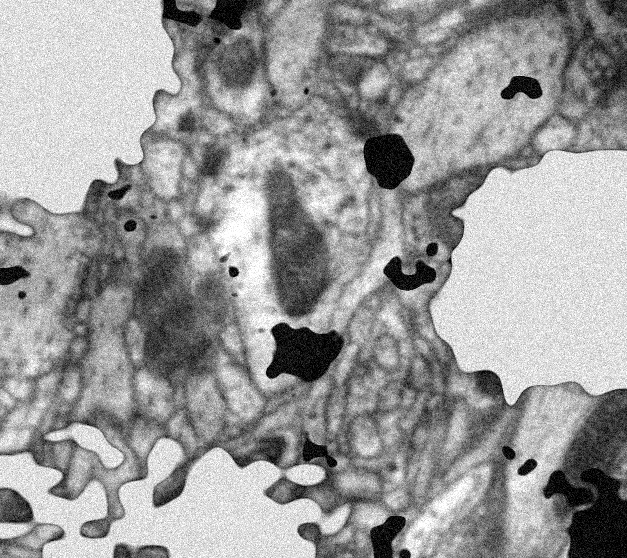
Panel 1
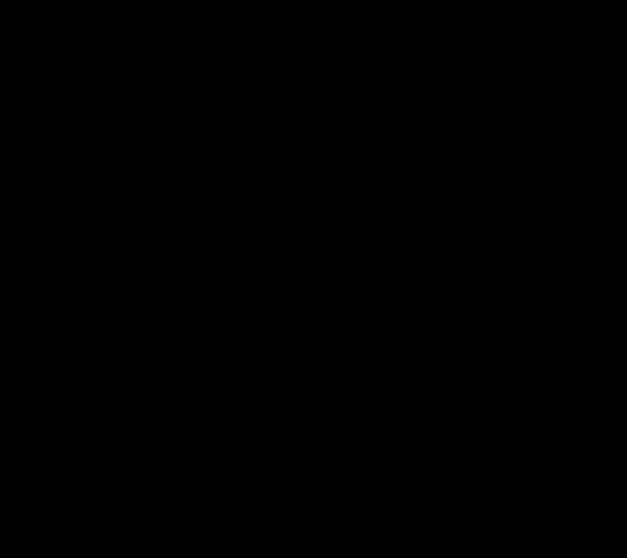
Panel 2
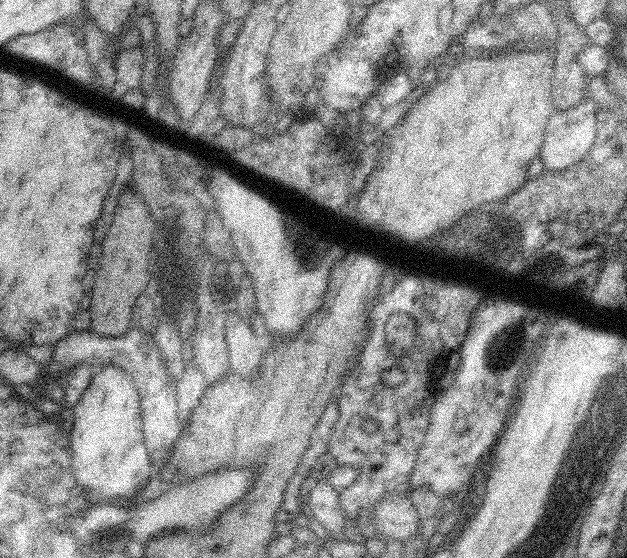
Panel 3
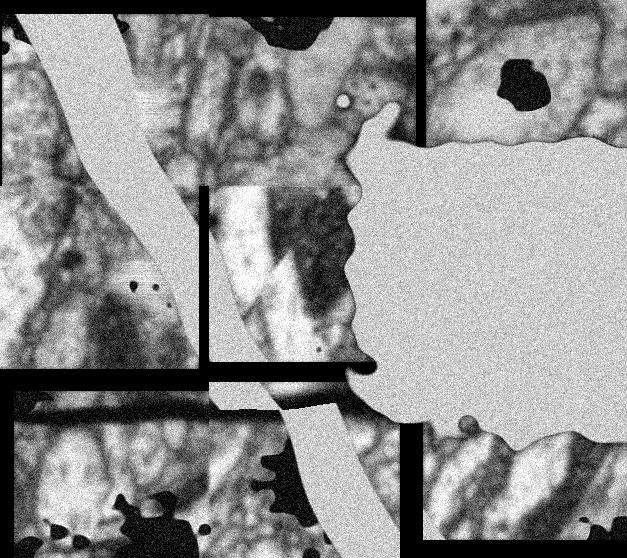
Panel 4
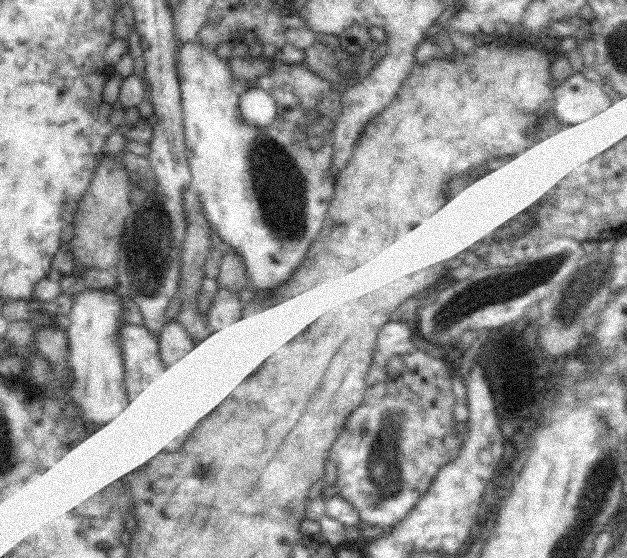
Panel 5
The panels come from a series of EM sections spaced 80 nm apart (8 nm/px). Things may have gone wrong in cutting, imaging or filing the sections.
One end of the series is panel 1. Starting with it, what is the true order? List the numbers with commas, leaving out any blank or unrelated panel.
1, 4, 3, 5

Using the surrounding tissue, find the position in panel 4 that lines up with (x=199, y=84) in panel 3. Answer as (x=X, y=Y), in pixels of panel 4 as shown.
(x=226, y=88)

